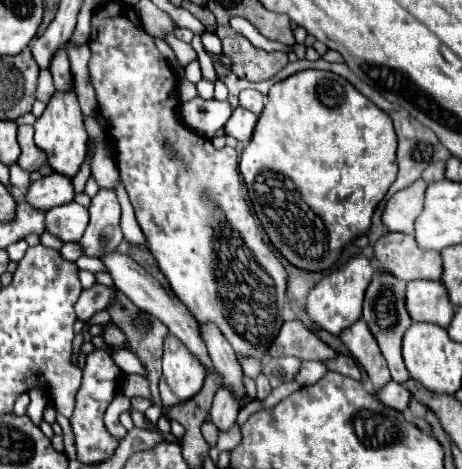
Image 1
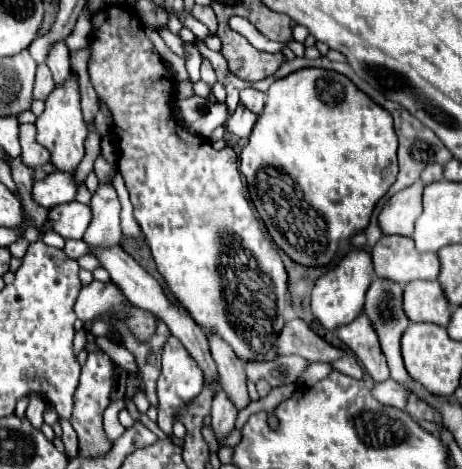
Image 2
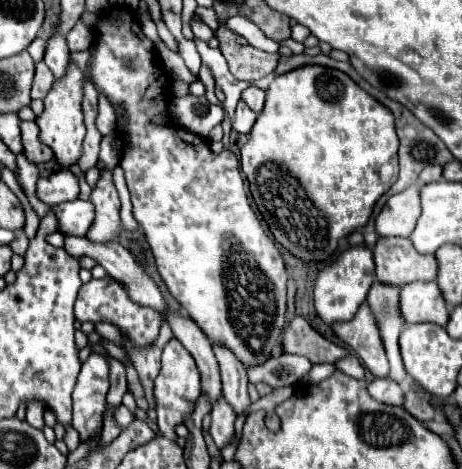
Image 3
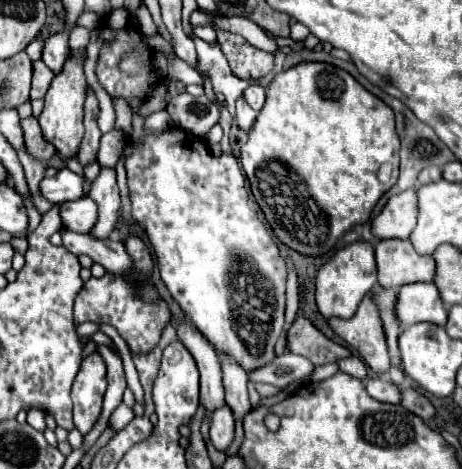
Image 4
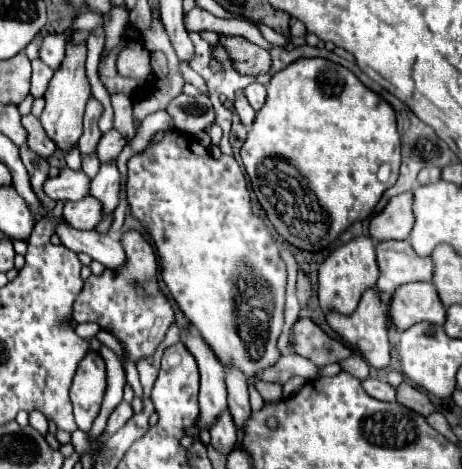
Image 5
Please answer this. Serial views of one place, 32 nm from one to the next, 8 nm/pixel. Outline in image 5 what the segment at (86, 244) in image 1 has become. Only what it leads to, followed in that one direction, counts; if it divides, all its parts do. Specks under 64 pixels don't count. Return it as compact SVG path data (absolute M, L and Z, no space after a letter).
M116 160L104 162L96 178L92 180L92 188L90 188L90 194L102 202L104 212L106 212L104 222L96 226L98 232L106 232L112 222L112 212L118 206L118 192L120 192L120 172L116 166Z

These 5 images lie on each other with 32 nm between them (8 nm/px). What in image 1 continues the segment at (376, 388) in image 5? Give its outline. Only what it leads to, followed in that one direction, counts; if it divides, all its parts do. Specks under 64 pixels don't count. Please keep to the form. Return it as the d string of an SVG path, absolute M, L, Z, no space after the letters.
M390 380L388 384L384 384L384 388L378 388L378 390L374 392L374 396L376 396L382 404L392 406L392 408L396 408L396 410L402 412L402 410L406 410L406 406L408 406L412 394L410 394L402 384Z

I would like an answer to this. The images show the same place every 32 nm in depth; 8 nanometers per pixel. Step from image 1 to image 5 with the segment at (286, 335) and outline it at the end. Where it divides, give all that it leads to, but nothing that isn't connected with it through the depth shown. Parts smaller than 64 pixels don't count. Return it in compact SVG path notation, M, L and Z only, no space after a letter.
M300 318L292 328L292 338L296 344L296 352L310 362L314 362L318 368L324 368L328 364L346 360L352 356L352 350L346 348L342 342L330 338L316 322L310 318Z

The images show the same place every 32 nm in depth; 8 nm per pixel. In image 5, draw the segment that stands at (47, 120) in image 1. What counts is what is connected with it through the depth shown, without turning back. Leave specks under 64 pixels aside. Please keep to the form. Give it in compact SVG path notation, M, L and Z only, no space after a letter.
M68 36L66 40L66 56L60 64L60 68L54 72L50 84L48 84L48 90L44 94L46 98L46 108L40 116L40 122L46 130L46 134L56 142L56 146L60 146L64 152L70 150L80 134L82 134L82 116L84 116L84 108L86 108L86 102L90 100L92 92L90 92L90 82L88 82L88 76L86 76L86 54L88 54L88 48L86 48L86 42L80 42L80 44L74 44L72 38Z

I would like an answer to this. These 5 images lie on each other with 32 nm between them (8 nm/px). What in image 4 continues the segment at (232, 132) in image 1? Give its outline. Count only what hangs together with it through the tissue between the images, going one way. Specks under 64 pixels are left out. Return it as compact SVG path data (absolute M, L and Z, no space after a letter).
M240 96L236 100L236 122L238 122L238 126L244 130L250 130L250 126L254 124L254 118L256 118L256 112L252 108L248 108L248 102L244 100L244 96Z

